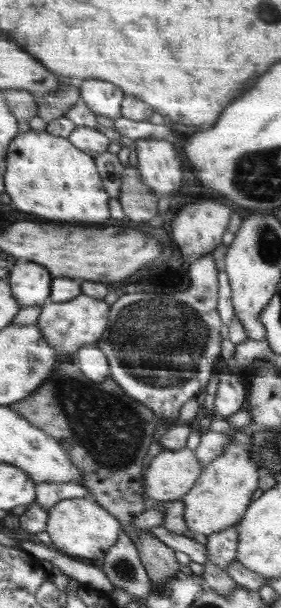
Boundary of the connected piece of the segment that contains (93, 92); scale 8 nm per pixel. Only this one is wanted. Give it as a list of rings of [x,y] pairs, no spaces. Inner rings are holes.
[[[93,79],[80,83],[81,97],[87,106],[95,112],[111,119],[119,119],[124,115],[126,93],[123,88],[109,80]]]

